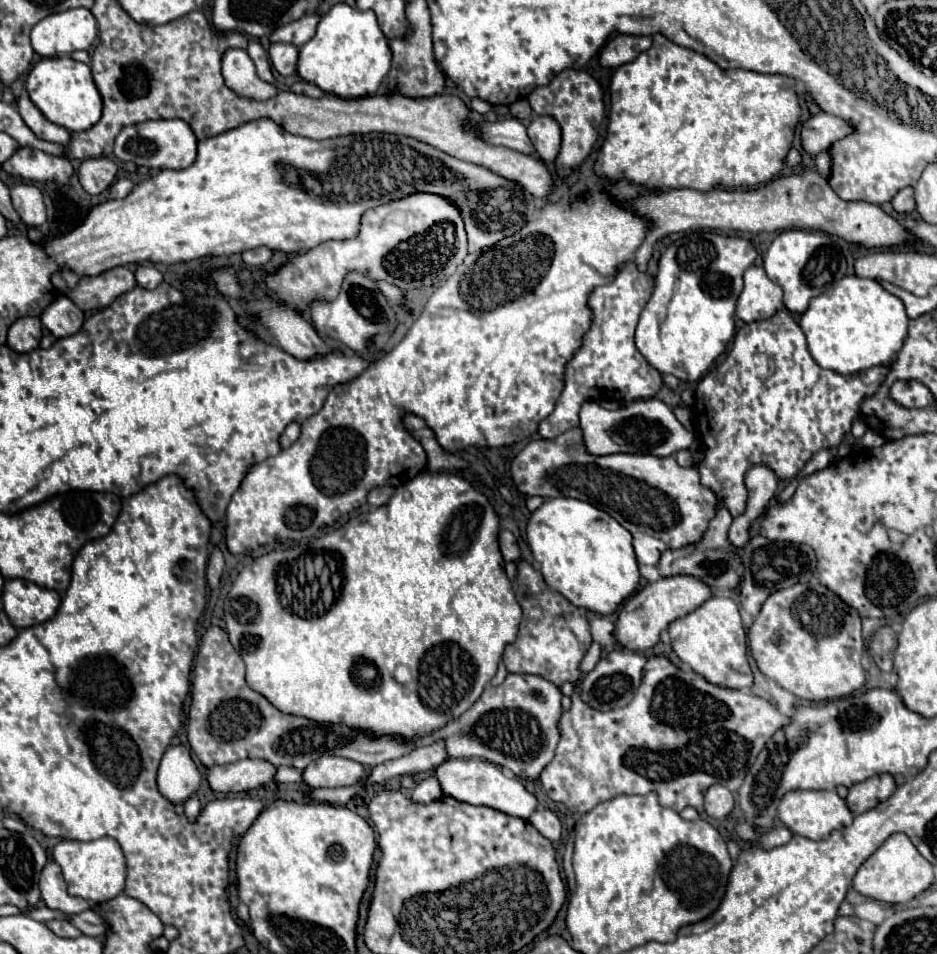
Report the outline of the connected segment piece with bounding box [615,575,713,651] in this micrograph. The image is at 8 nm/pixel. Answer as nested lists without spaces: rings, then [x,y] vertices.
[[[673,575],[673,577],[659,579],[655,583],[647,583],[621,607],[615,637],[625,649],[645,651],[659,641],[659,633],[667,629],[671,621],[691,613],[701,603],[705,603],[711,595],[713,595],[713,589],[705,581],[693,575]]]

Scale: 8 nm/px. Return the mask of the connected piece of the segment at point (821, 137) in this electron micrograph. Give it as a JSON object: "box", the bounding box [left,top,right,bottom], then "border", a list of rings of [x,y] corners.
{"box":[801,113,855,155],"border":[[[829,113],[813,115],[801,127],[803,149],[811,155],[817,155],[853,131],[855,127],[837,115],[829,115]]]}

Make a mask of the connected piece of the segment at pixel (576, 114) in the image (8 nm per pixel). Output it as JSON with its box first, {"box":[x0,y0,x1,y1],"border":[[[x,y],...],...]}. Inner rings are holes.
{"box":[527,69,605,175],"border":[[[567,69],[561,71],[549,85],[537,87],[527,95],[527,101],[531,109],[537,115],[551,115],[559,121],[561,133],[563,133],[563,143],[559,157],[555,161],[557,173],[569,175],[571,167],[579,165],[593,149],[599,137],[599,127],[605,117],[605,103],[603,103],[603,87],[599,85],[597,79],[593,79],[589,73],[581,69]]]}

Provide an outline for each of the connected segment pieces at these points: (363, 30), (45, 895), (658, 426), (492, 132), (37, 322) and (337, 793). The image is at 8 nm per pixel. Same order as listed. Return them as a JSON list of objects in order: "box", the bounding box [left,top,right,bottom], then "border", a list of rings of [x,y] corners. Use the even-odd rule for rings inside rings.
[{"box":[297,3,391,99],"border":[[[337,3],[321,17],[317,33],[299,49],[297,75],[315,83],[325,93],[355,99],[375,95],[391,67],[391,49],[373,11],[359,11],[347,3]]]},{"box":[39,861,91,915],"border":[[[49,861],[45,865],[39,887],[41,887],[41,899],[45,901],[45,905],[49,909],[59,909],[63,913],[73,915],[73,913],[81,913],[91,907],[85,899],[71,897],[67,893],[67,887],[65,887],[65,881],[61,875],[61,867],[55,861]]]},{"box":[581,399,691,457],"border":[[[639,399],[633,405],[627,405],[617,411],[603,409],[595,401],[587,401],[581,407],[581,431],[583,443],[589,455],[613,455],[613,453],[639,453],[639,455],[655,455],[669,457],[681,449],[689,449],[691,435],[677,421],[671,409],[659,399]]]},{"box":[481,117,535,155],"border":[[[505,117],[497,123],[481,123],[481,137],[487,139],[487,143],[503,145],[509,149],[515,149],[525,155],[533,155],[535,147],[531,139],[527,137],[527,129],[519,119]]]},{"box":[7,317,43,351],"border":[[[21,317],[9,327],[7,345],[13,351],[31,351],[39,347],[43,337],[43,325],[39,317]]]},{"box":[309,785,361,805],"border":[[[351,785],[351,787],[339,787],[339,789],[315,789],[309,795],[311,795],[313,801],[345,805],[359,791],[361,791],[361,785]]]}]

